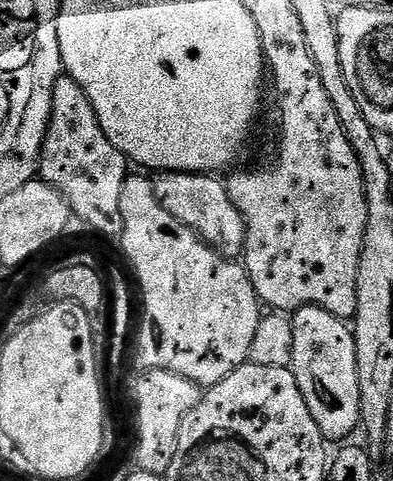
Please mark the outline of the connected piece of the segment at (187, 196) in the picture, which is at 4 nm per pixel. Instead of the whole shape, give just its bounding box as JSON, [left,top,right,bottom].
[152,170,246,259]

